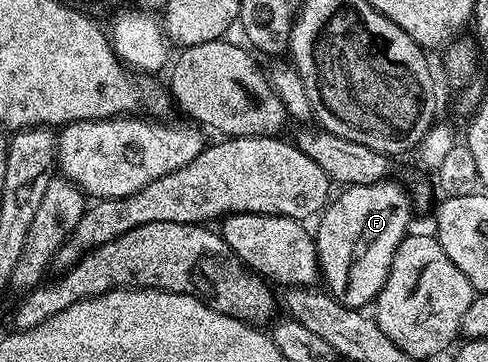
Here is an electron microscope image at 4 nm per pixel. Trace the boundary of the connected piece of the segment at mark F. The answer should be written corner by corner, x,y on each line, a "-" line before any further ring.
385,179
369,185
347,186
341,192
344,194
337,201
335,198
319,214
320,226
314,229
314,236
316,254
320,264
320,277
328,284
325,285
327,292
348,309
363,310
375,302
380,289
386,283
386,275
390,271
390,263
394,259
398,247
404,242
404,238
409,236
408,224
412,221
414,205
410,200
409,190
407,193
398,182
392,180

